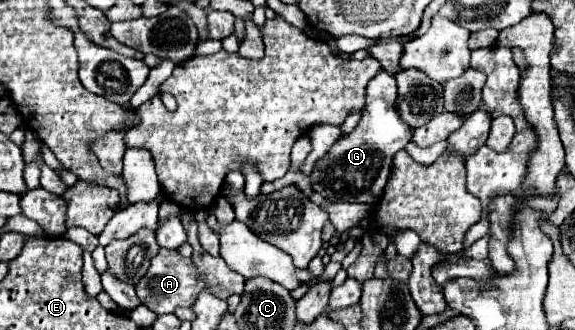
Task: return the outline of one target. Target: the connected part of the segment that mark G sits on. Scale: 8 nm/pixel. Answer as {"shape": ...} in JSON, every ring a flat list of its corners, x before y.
{"shape":[[380,71,370,79,366,87,366,111,356,129,338,139,338,145,314,165,310,183,316,193,328,201,350,201,350,203,378,203,384,185,390,177,392,157,406,147,412,139,412,129,402,121,396,109,396,79,394,75]]}

